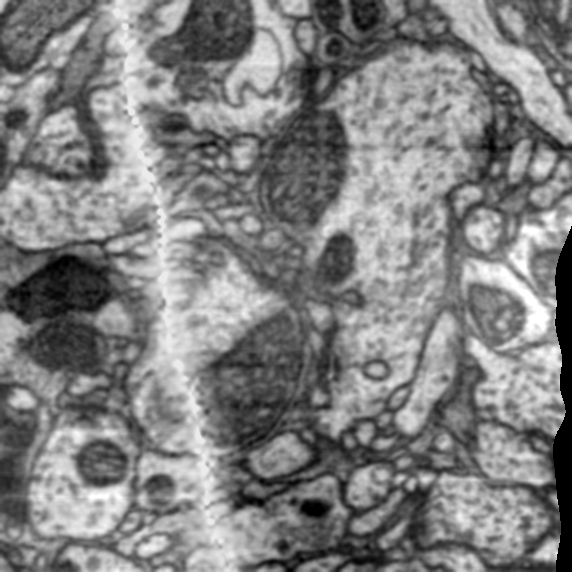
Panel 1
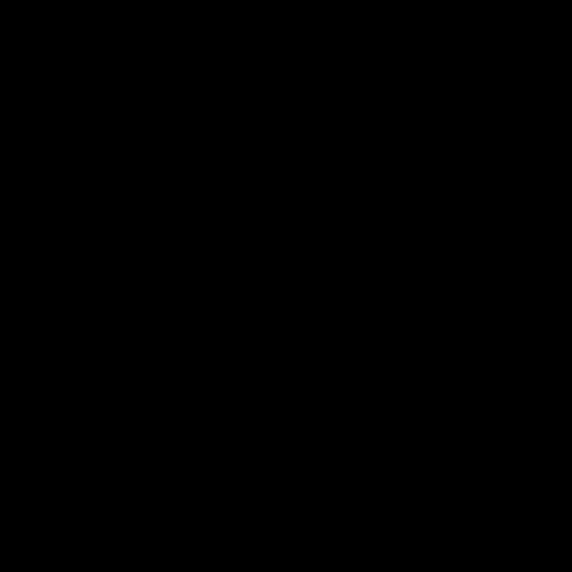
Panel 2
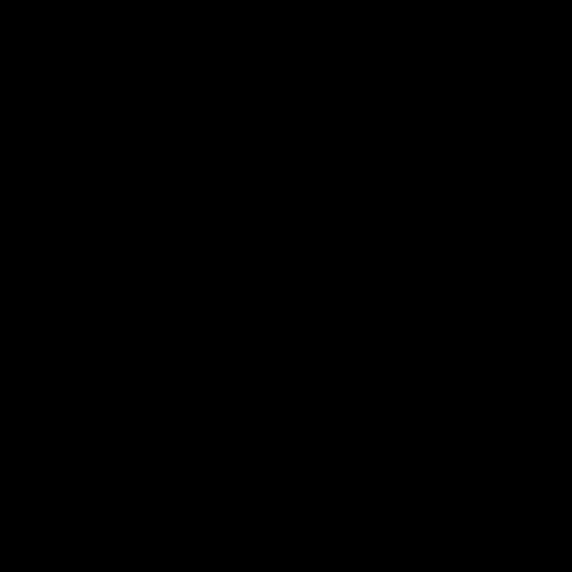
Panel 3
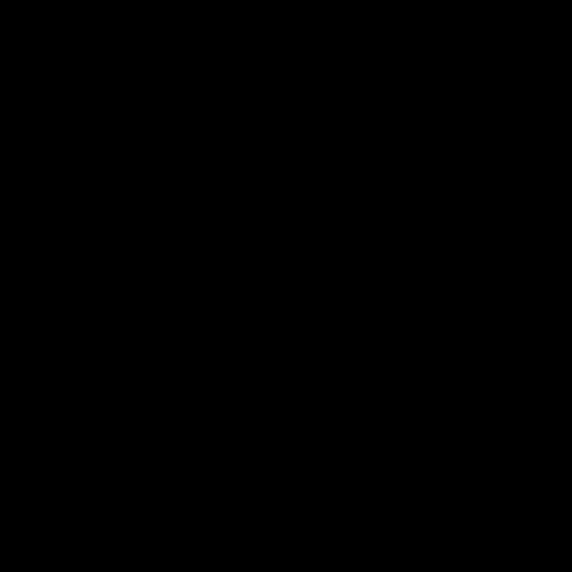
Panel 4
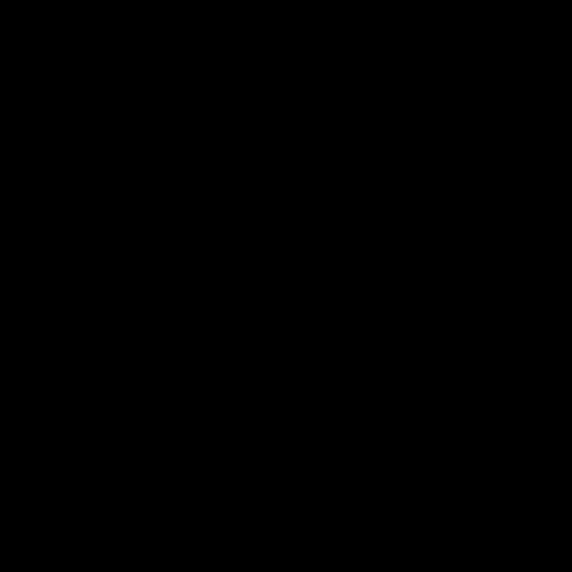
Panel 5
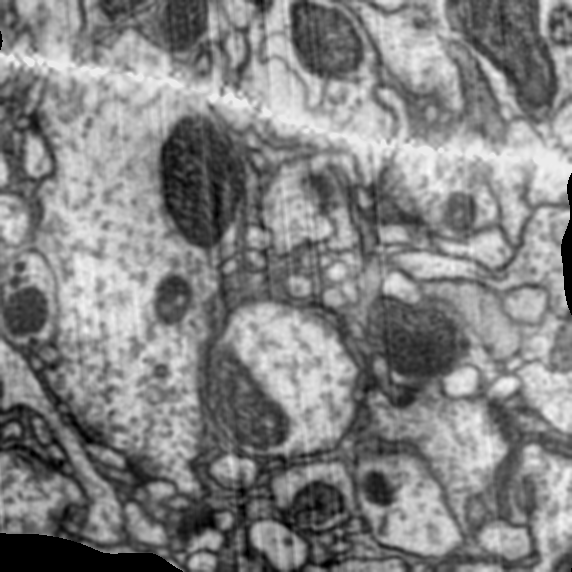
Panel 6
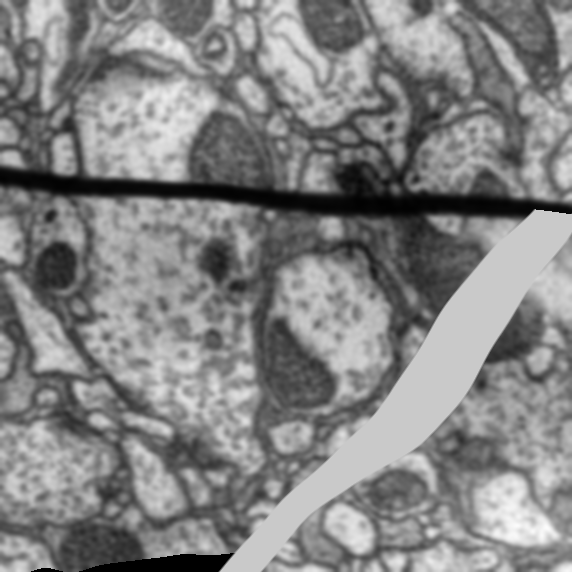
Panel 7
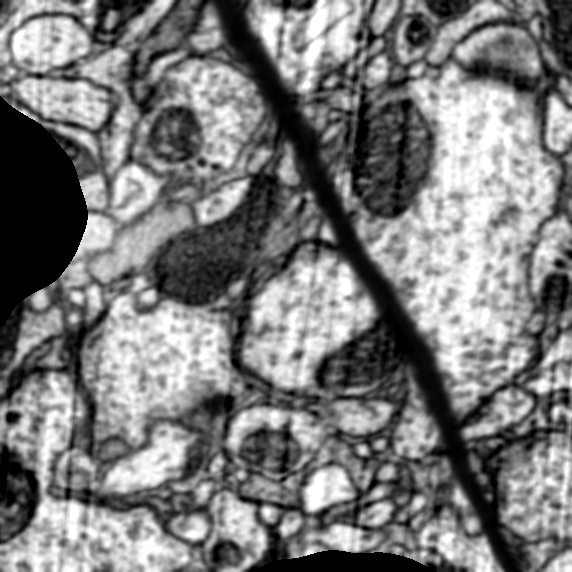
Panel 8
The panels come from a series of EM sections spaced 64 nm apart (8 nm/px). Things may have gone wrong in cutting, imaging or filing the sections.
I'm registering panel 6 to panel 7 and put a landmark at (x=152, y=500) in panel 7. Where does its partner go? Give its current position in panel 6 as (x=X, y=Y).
(x=103, y=532)

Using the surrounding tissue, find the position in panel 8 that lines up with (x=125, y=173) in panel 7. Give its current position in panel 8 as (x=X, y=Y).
(x=497, y=146)

